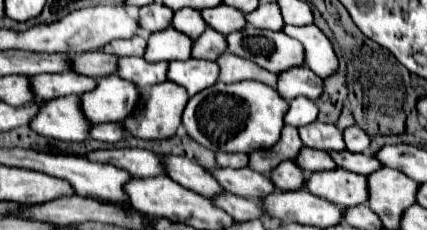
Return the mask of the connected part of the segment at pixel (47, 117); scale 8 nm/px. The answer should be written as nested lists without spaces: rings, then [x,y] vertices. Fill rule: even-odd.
[[[78,95],[56,97],[48,101],[32,101],[38,105],[38,115],[28,123],[32,131],[42,137],[58,141],[84,141],[88,139],[88,119],[80,113]]]

